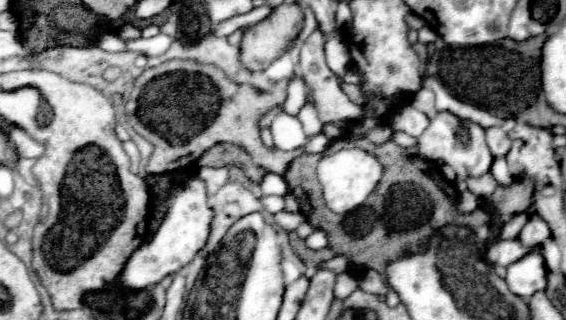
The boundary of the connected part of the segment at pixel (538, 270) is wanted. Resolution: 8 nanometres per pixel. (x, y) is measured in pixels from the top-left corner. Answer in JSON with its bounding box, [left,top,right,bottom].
[505,251,547,299]

